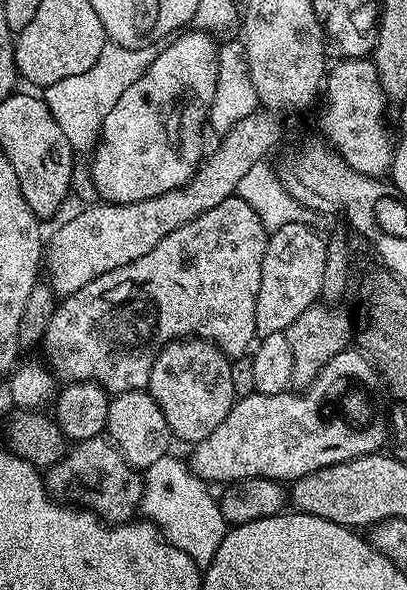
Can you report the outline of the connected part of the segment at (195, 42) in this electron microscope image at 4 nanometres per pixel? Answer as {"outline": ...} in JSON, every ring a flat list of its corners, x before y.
{"outline":[[192,28,184,33,173,37,159,51,146,72,119,96,117,104,106,116,100,130,100,143,94,150,96,159,92,162,92,172,103,194,101,197,109,202,141,202,176,190,191,182,193,172,202,161,198,140,209,121,209,110,214,100,219,68,218,42,212,34,200,29]]}

